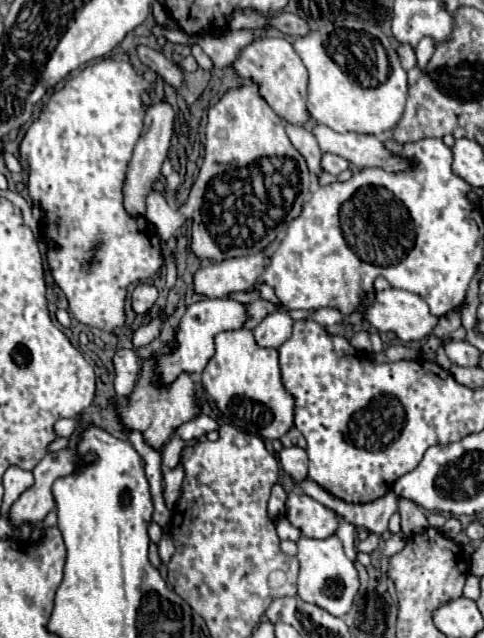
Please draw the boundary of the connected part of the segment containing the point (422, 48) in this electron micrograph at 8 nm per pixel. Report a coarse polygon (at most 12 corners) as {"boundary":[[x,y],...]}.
{"boundary":[[423,39],[417,45],[417,67],[425,69],[435,45],[431,39]]}

